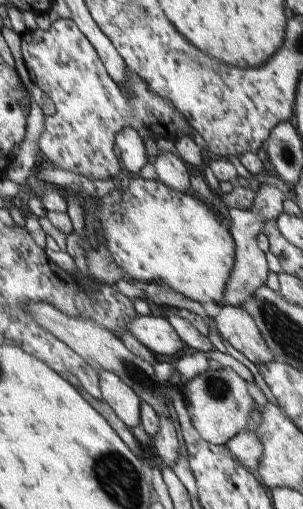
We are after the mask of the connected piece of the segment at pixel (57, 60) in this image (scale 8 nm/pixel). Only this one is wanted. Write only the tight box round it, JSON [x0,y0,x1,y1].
[21,19,192,180]

